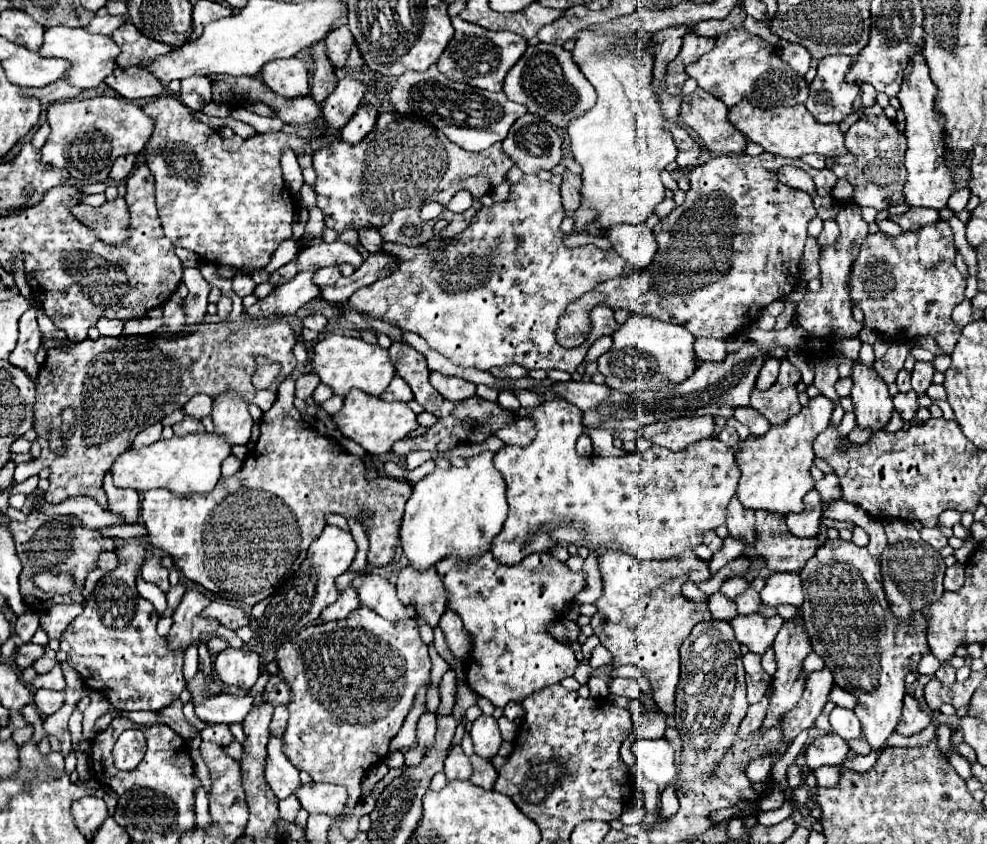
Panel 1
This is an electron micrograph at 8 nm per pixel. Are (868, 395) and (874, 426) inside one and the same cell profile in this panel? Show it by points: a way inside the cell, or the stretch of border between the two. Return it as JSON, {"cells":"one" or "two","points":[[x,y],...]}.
{"cells":"one","points":[[874,415]]}

